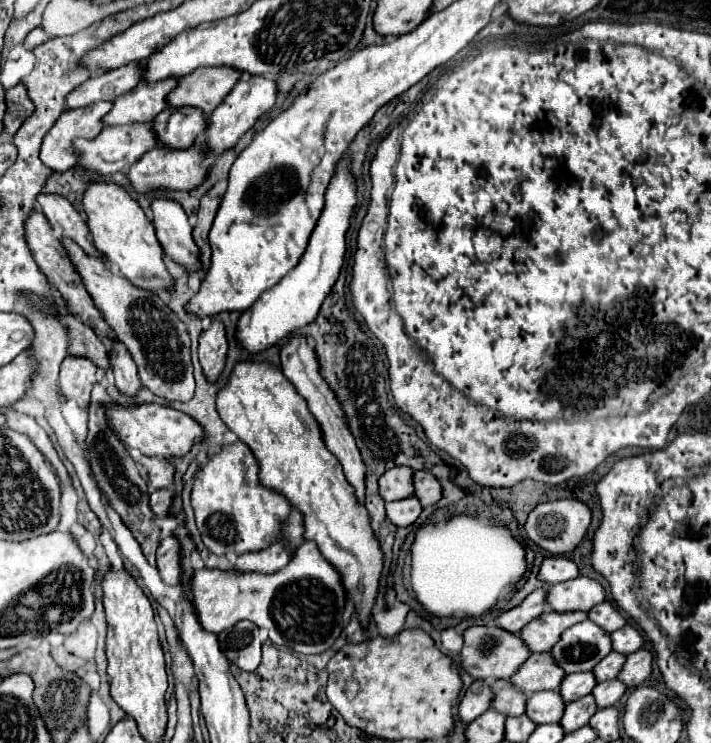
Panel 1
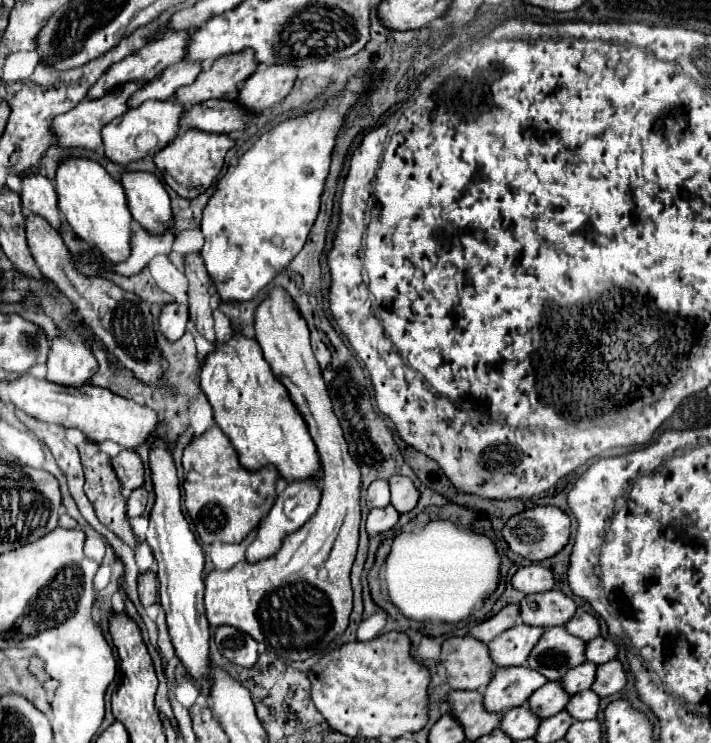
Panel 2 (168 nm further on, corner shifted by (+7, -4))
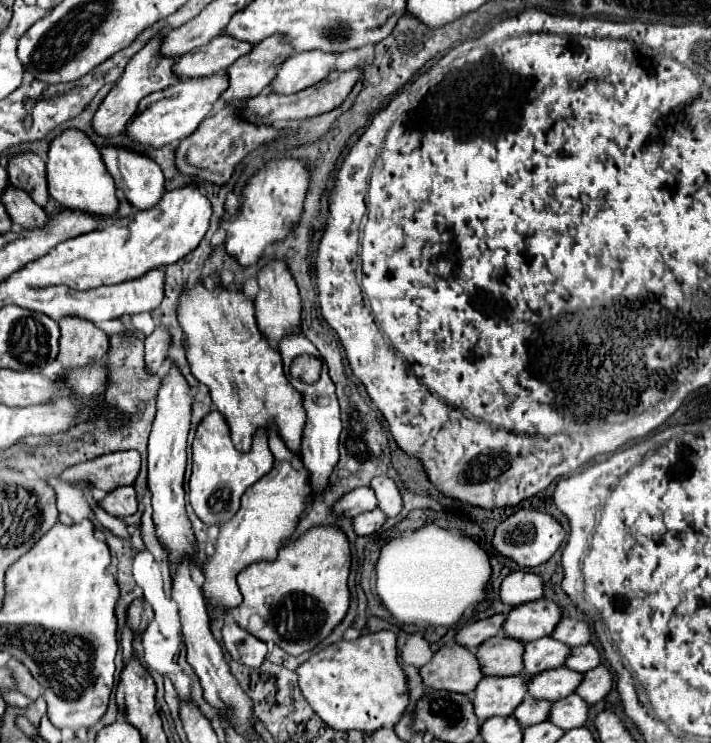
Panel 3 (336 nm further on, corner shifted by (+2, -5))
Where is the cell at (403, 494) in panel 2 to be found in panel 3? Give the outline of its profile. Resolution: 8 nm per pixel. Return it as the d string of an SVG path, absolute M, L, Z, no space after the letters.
M381 475L381 477L375 477L369 487L373 489L375 497L377 497L377 507L387 515L387 517L395 517L399 515L401 507L403 507L403 499L399 495L399 489L395 485L393 479Z

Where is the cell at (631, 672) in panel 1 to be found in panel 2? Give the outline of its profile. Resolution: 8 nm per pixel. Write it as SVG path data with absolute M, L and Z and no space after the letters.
M610 660L606 664L598 666L596 672L596 682L592 684L592 690L598 696L610 696L620 692L628 682L628 672L624 670L620 660Z

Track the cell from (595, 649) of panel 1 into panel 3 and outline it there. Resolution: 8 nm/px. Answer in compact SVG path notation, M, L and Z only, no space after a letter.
M543 637L537 641L531 641L525 645L525 673L527 675L537 675L545 669L555 669L565 663L565 657L569 655L569 647L561 641L555 641L551 637Z

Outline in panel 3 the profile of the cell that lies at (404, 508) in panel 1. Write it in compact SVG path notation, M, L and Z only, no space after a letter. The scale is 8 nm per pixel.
M379 509L361 513L357 519L353 519L353 531L357 535L371 535L375 531L381 529L381 525L385 523L385 513L381 513Z

